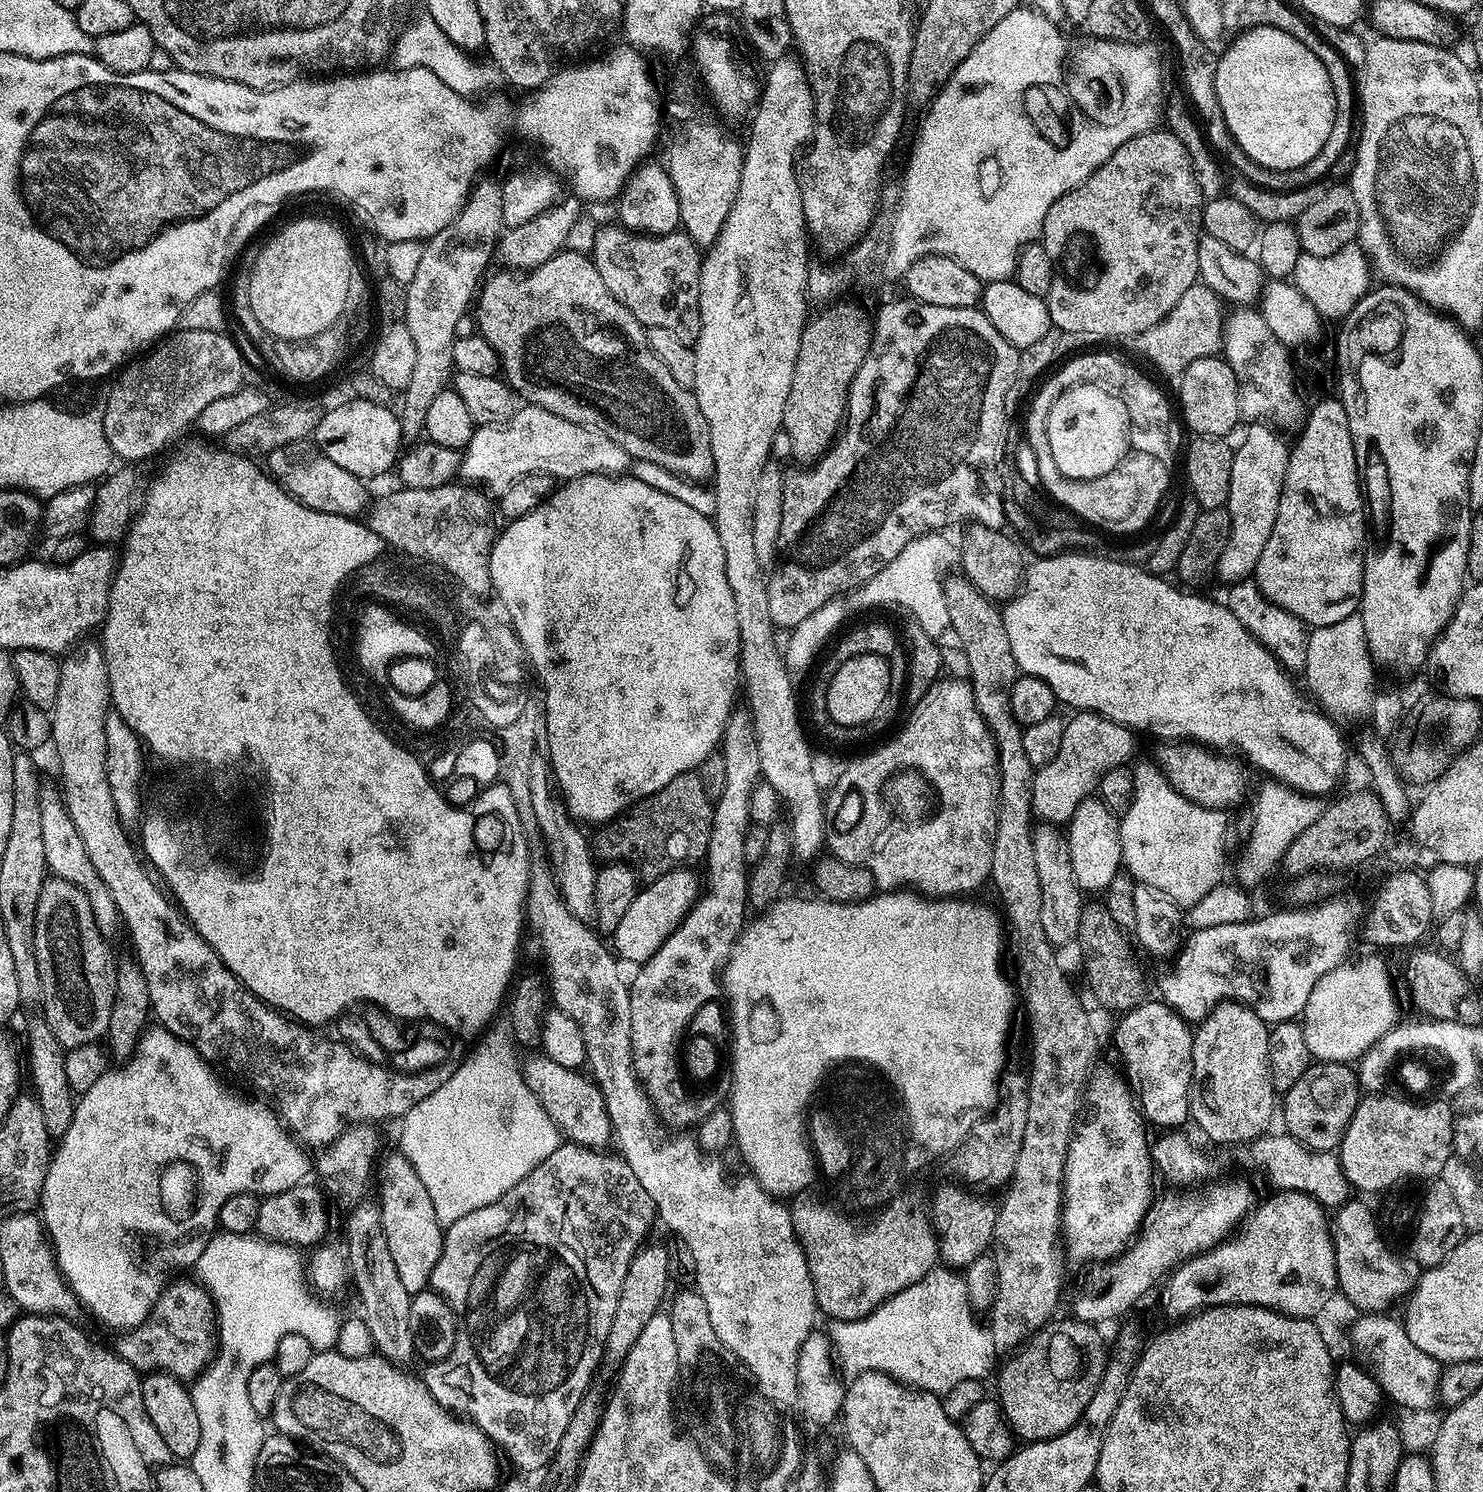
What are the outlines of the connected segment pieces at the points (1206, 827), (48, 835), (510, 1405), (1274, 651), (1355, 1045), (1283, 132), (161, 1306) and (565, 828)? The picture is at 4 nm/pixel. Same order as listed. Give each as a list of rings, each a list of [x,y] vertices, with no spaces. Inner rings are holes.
[[[1155,763],[1135,765],[1132,768],[1132,777],[1132,801],[1119,817],[1123,867],[1137,885],[1151,888],[1172,900],[1181,909],[1193,908],[1198,902],[1206,900],[1210,890],[1214,890],[1214,886],[1221,883],[1220,871],[1224,868],[1224,831],[1228,832],[1230,828],[1229,813],[1218,808],[1203,808],[1175,792]]]
[[[39,789],[40,814],[42,822],[42,850],[46,850],[47,871],[66,882],[74,882],[86,898],[90,898],[90,908],[94,910],[94,920],[98,922],[98,930],[106,938],[112,938],[116,931],[121,931],[122,922],[118,906],[114,906],[114,898],[110,898],[110,890],[106,890],[106,882],[102,882],[98,870],[90,862],[90,854],[86,854],[86,846],[82,846],[82,838],[78,838],[78,830],[74,830],[74,822],[70,822],[70,814],[64,805],[61,789]]]
[[[561,1143],[554,1154],[550,1154],[550,1158],[534,1166],[534,1170],[530,1170],[530,1174],[526,1174],[526,1178],[522,1178],[514,1190],[506,1190],[498,1202],[490,1202],[490,1206],[482,1206],[482,1210],[470,1210],[466,1218],[458,1218],[458,1222],[447,1225],[442,1254],[432,1271],[431,1287],[447,1300],[456,1315],[456,1341],[454,1350],[450,1350],[445,1360],[433,1360],[425,1367],[428,1369],[422,1373],[424,1385],[443,1408],[463,1414],[481,1428],[497,1449],[505,1457],[508,1455],[524,1472],[536,1472],[539,1468],[541,1471],[551,1464],[558,1450],[558,1442],[562,1442],[562,1434],[566,1434],[566,1426],[570,1426],[570,1418],[578,1402],[589,1391],[591,1384],[588,1383],[596,1367],[601,1367],[606,1334],[610,1334],[612,1310],[620,1293],[622,1278],[626,1278],[626,1270],[637,1252],[645,1247],[644,1239],[652,1228],[652,1220],[657,1219],[654,1202],[650,1194],[642,1190],[642,1182],[634,1178],[634,1170],[630,1170],[628,1163],[619,1155],[604,1154],[595,1148],[584,1148],[581,1144]]]
[[[1255,579],[1239,580],[1227,591],[1226,603],[1228,609],[1234,614],[1234,618],[1242,622],[1246,631],[1272,655],[1281,668],[1292,674],[1299,673],[1306,662],[1306,646],[1308,645],[1309,629],[1304,621],[1266,599],[1260,587],[1256,585]]]
[[[1384,959],[1348,960],[1324,974],[1310,992],[1301,1024],[1309,1055],[1319,1063],[1357,1061],[1399,1021],[1390,970]]]
[[[1274,26],[1246,28],[1219,53],[1216,65],[1216,93],[1226,118],[1228,133],[1244,153],[1263,168],[1285,172],[1301,168],[1322,149],[1335,118],[1334,87],[1318,55],[1298,38]]]
[[[173,1279],[157,1297],[152,1312],[139,1325],[125,1331],[121,1336],[124,1337],[114,1344],[114,1351],[121,1360],[130,1362],[130,1366],[134,1366],[137,1372],[141,1374],[169,1372],[176,1380],[195,1381],[196,1377],[212,1363],[218,1351],[218,1319],[212,1294],[204,1284],[195,1279],[193,1281]]]
[[[540,751],[536,762],[530,764],[527,770],[527,780],[530,790],[530,806],[538,824],[540,836],[544,840],[543,851],[560,888],[560,897],[566,902],[568,909],[581,918],[588,918],[594,912],[596,893],[597,865],[592,865],[594,854],[590,840],[580,833],[581,825],[577,823],[557,785],[556,777],[552,774],[552,763],[547,751]]]

